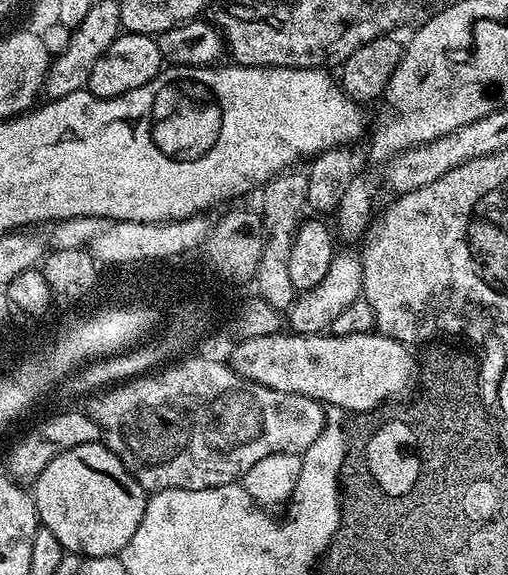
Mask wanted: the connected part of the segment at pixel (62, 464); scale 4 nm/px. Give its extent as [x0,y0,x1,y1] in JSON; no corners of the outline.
[34,447,146,557]

